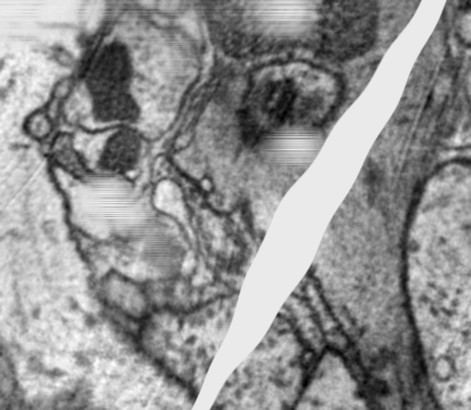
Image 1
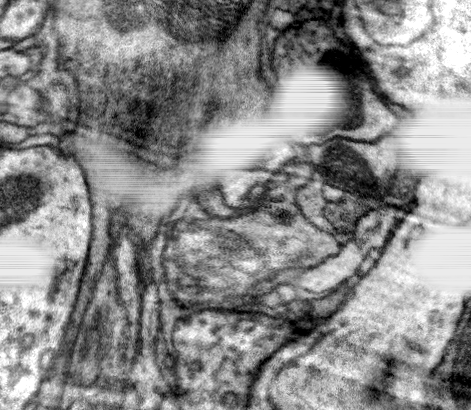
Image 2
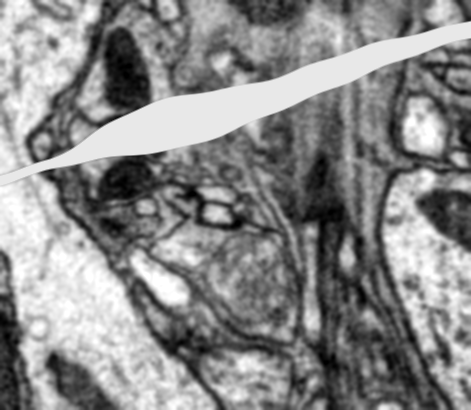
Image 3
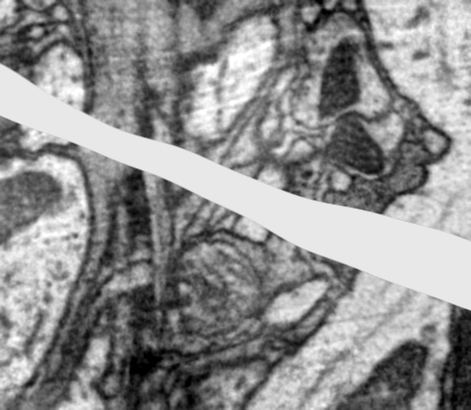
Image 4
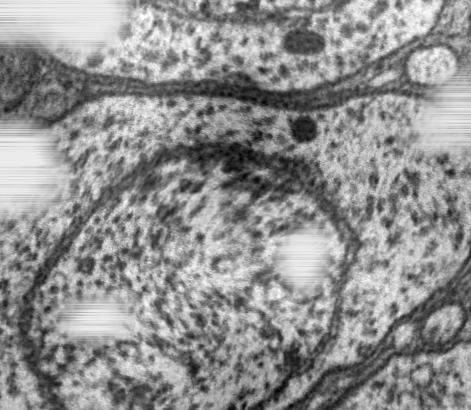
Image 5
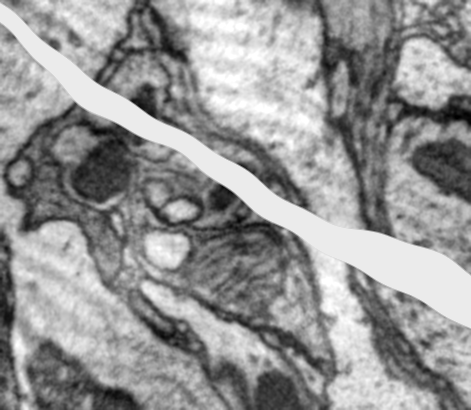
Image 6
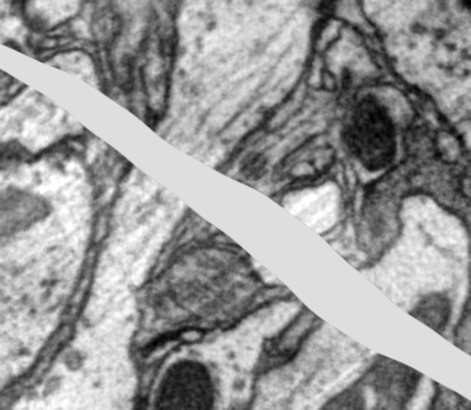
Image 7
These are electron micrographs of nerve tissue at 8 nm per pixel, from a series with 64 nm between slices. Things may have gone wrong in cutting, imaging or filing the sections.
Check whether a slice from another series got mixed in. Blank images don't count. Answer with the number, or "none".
5

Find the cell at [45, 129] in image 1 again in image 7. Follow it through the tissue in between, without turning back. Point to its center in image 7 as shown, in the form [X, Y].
[448, 146]

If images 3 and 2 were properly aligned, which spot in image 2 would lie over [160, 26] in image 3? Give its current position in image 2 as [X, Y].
[290, 45]

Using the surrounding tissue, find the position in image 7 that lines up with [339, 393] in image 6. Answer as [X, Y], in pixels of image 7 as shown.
[119, 388]

